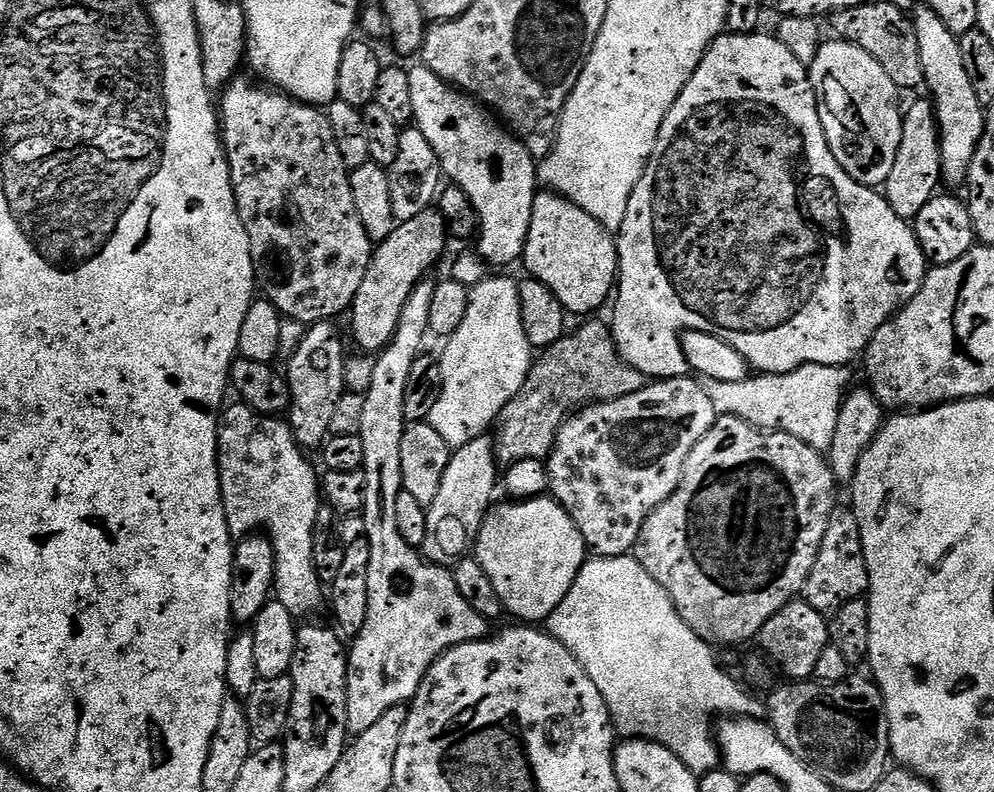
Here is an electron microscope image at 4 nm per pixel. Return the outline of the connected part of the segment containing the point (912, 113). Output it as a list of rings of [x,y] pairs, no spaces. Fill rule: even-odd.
[[[931,99],[914,101],[903,109],[902,115],[902,142],[898,142],[898,158],[894,158],[890,178],[882,185],[882,195],[898,218],[911,222],[922,211],[922,206],[938,195],[936,187],[942,184],[942,146],[936,106]]]

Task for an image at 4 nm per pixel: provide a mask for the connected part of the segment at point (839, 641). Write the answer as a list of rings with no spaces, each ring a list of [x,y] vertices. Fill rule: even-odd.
[[[802,598],[791,600],[766,626],[762,626],[758,637],[758,645],[765,652],[763,655],[777,669],[785,672],[787,679],[792,682],[808,682],[814,677],[814,666],[818,666],[818,658],[822,650],[828,647],[842,650],[846,654],[846,662],[849,666],[863,665],[868,658],[870,650],[870,610],[867,599],[851,600],[842,606],[838,614],[830,618],[830,623],[814,606],[810,606]],[[828,624],[832,624],[828,628]],[[828,636],[832,640],[828,640]],[[776,664],[777,665],[776,665]]]

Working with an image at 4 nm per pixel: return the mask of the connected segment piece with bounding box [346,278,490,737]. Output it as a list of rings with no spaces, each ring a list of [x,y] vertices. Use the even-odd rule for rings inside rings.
[[[432,278],[421,280],[420,285],[406,300],[402,308],[396,333],[392,335],[387,348],[375,357],[372,365],[372,381],[367,392],[363,393],[362,428],[359,435],[364,451],[363,474],[366,478],[366,502],[364,503],[364,525],[370,542],[370,606],[366,610],[366,626],[351,641],[348,648],[348,677],[346,678],[346,722],[353,737],[370,730],[386,710],[399,704],[407,705],[416,697],[424,676],[430,666],[443,656],[449,648],[485,639],[490,632],[489,621],[485,620],[462,594],[454,582],[452,572],[447,567],[431,564],[417,549],[412,548],[402,534],[398,534],[397,503],[402,490],[402,434],[406,427],[404,419],[404,399],[407,379],[415,360],[425,351],[424,336],[429,335],[430,301],[434,299],[437,281]]]

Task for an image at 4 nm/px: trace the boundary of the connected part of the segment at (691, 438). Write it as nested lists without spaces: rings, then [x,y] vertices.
[[[677,376],[674,380],[645,383],[642,390],[620,396],[617,400],[601,400],[587,405],[564,421],[556,435],[552,455],[546,461],[547,491],[551,499],[558,501],[566,514],[570,514],[589,553],[603,558],[626,556],[635,549],[644,519],[678,490],[690,450],[698,446],[717,419],[714,402],[706,398],[703,383],[696,378]]]

